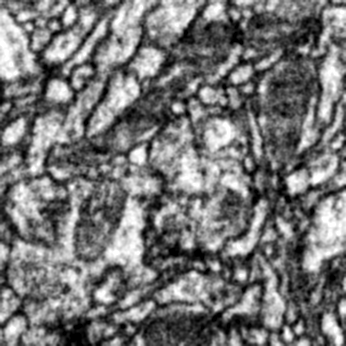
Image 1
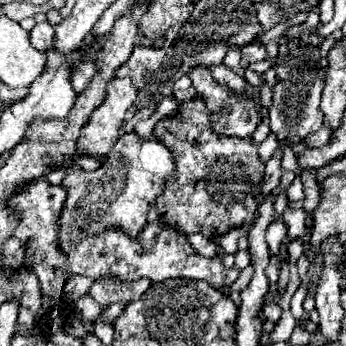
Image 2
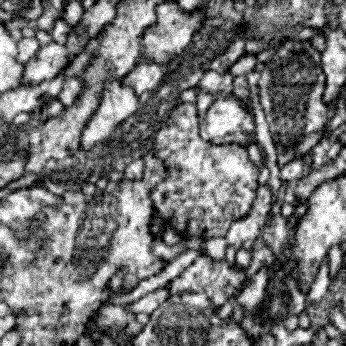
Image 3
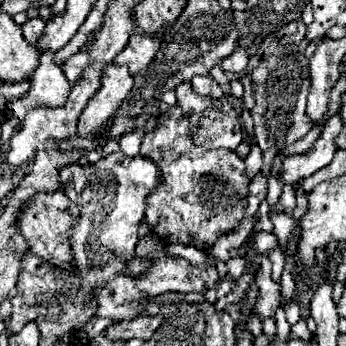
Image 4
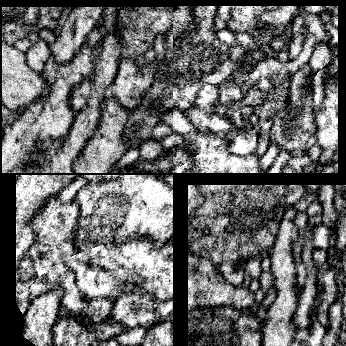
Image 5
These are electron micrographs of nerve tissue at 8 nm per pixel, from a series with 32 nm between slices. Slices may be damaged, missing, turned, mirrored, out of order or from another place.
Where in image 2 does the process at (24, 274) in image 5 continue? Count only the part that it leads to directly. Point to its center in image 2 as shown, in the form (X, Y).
(13, 257)

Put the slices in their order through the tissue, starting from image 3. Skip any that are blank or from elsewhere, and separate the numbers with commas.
3, 1, 4, 2, 5

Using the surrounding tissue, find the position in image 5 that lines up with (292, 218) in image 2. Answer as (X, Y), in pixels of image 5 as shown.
(311, 231)

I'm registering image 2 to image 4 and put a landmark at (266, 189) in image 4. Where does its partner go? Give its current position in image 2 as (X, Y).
(276, 180)

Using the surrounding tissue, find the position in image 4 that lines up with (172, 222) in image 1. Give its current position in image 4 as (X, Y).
(165, 212)

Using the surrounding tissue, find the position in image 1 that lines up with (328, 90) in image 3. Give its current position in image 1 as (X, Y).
(323, 101)

